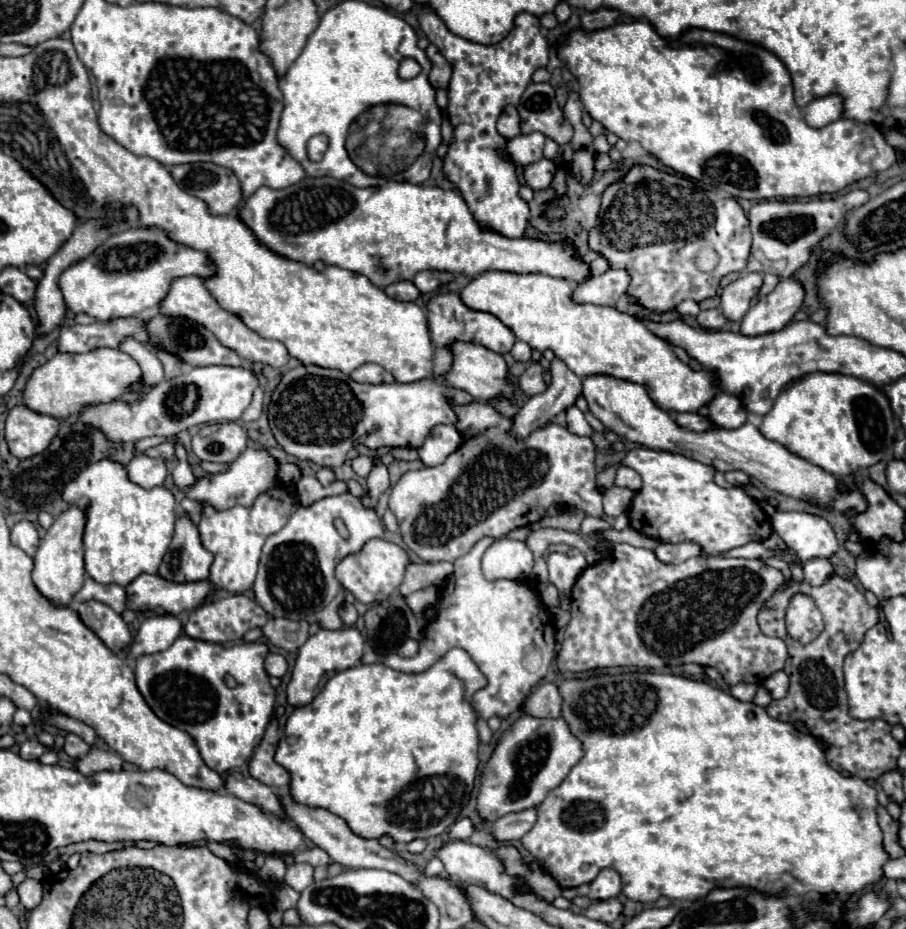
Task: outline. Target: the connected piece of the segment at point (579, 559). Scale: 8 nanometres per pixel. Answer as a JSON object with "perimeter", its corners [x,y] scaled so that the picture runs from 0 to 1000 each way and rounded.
{"perimeter":[[[611,594],[605,598],[603,605],[605,605],[605,614],[607,614],[607,626],[618,635],[618,654],[627,657],[631,629],[636,626],[638,618],[649,609],[647,598],[642,594],[636,594],[634,598]]]}

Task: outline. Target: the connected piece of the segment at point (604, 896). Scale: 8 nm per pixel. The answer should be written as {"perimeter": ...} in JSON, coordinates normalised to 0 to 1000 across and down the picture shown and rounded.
{"perimeter":[[[667,934],[662,936],[662,941],[658,943],[658,947],[653,947],[651,952],[651,967],[653,969],[671,969],[671,967],[680,967],[687,958],[687,949],[684,949],[684,941],[680,936]]]}

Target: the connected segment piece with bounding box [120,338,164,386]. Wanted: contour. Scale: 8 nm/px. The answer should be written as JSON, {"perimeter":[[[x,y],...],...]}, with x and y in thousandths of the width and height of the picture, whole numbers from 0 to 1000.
{"perimeter":[[[139,364],[135,370],[132,370],[132,377],[143,381],[157,396],[159,400],[159,411],[166,413],[166,416],[172,416],[174,411],[181,409],[181,403],[179,403],[179,390],[177,385],[157,368],[152,368],[150,364]]]}

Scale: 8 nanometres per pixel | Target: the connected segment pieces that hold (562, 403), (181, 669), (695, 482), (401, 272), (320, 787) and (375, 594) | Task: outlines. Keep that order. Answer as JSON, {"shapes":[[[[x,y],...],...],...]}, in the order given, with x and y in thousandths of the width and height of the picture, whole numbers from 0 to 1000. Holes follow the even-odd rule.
{"shapes":[[[[611,385],[607,400],[609,413],[598,424],[587,426],[567,448],[567,469],[581,471],[592,461],[603,459],[614,446],[629,439],[642,424],[642,407],[638,407],[620,388]]],[[[201,682],[185,700],[150,708],[150,736],[168,766],[181,777],[208,788],[216,797],[227,825],[249,833],[274,820],[298,777],[302,741],[291,723],[294,704],[296,698],[287,691],[267,691],[247,698]],[[249,726],[260,732],[258,741],[249,738]]],[[[700,482],[691,489],[691,502],[700,504],[709,515],[709,525],[698,534],[691,553],[695,568],[726,583],[766,583],[781,598],[792,598],[830,581],[845,581],[852,575],[848,553],[839,543],[815,525],[795,525],[788,519],[788,504],[759,495],[753,489],[735,484]]],[[[338,189],[311,205],[289,200],[272,213],[263,235],[302,273],[338,286],[355,280],[358,284],[402,295],[417,310],[455,301],[466,291],[512,293],[517,297],[539,291],[596,293],[636,306],[649,299],[649,284],[636,278],[629,258],[565,258],[547,250],[532,250],[508,207],[453,196],[430,194],[424,200],[391,202],[371,192]]],[[[499,698],[488,710],[483,710],[477,719],[472,719],[470,723],[464,726],[448,726],[448,723],[439,723],[433,721],[424,715],[395,715],[391,719],[384,719],[375,726],[371,726],[369,730],[364,730],[358,738],[358,743],[338,760],[327,762],[316,777],[313,784],[313,792],[307,799],[302,818],[313,825],[320,833],[320,857],[325,863],[342,868],[342,870],[358,870],[371,878],[375,878],[384,891],[397,900],[397,902],[413,902],[419,904],[422,900],[430,900],[435,904],[435,909],[450,909],[459,902],[477,902],[477,900],[486,900],[490,898],[506,881],[508,872],[514,868],[521,846],[523,846],[523,837],[525,837],[525,829],[528,829],[528,788],[525,788],[525,766],[521,766],[521,745],[534,741],[536,732],[534,726],[528,721],[528,717],[523,715],[523,710],[519,708],[519,704],[510,698]]],[[[419,579],[419,581],[408,581],[402,588],[402,594],[397,594],[397,598],[382,598],[373,607],[371,620],[377,626],[377,631],[393,642],[393,646],[402,650],[411,650],[411,648],[424,648],[430,642],[439,639],[450,607],[453,607],[453,598],[448,596],[448,592],[444,592],[439,586]]]]}

